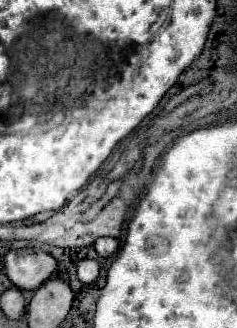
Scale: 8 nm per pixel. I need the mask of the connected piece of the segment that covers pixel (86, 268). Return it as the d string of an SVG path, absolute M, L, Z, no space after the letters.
M84 259L78 263L78 279L80 283L84 285L90 285L96 281L98 277L98 271L100 271L100 265L96 261L90 261L90 259Z

